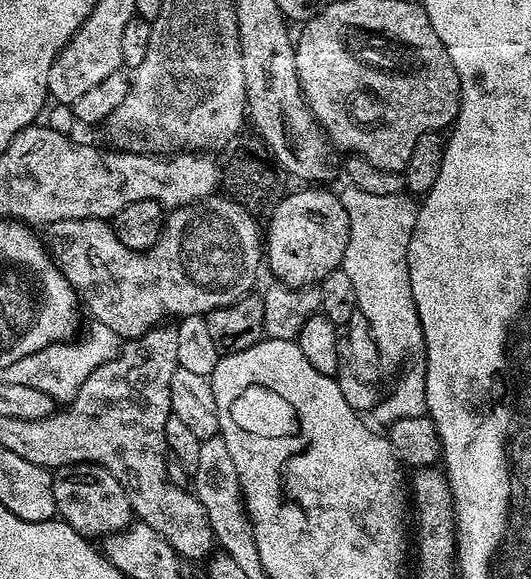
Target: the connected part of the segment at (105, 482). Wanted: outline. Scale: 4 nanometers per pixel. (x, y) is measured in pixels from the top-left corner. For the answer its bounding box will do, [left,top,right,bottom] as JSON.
[53,462,135,540]

